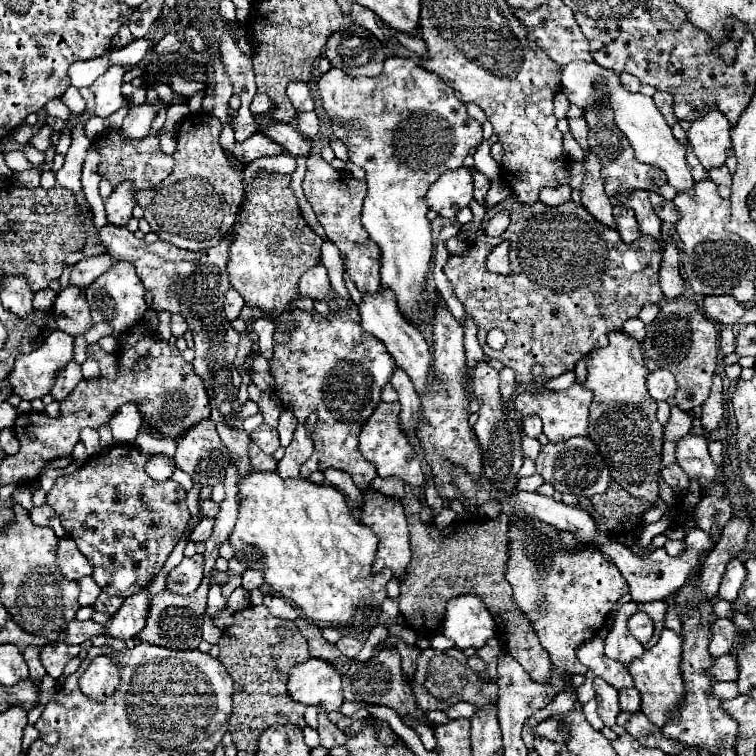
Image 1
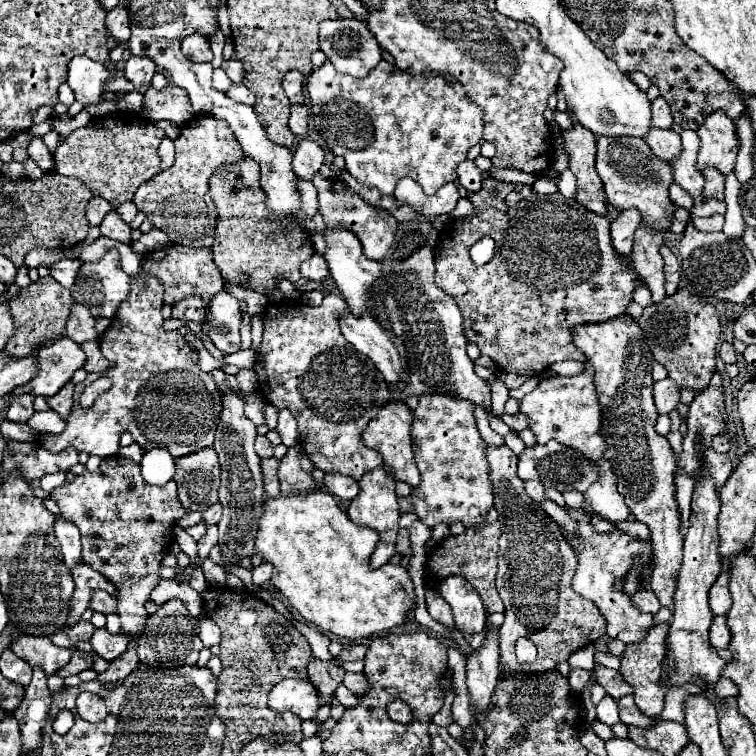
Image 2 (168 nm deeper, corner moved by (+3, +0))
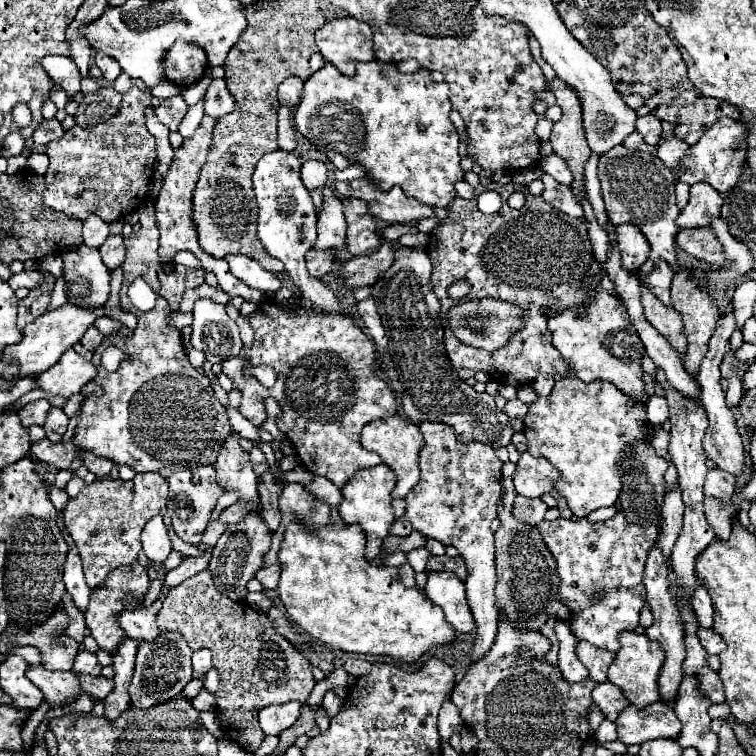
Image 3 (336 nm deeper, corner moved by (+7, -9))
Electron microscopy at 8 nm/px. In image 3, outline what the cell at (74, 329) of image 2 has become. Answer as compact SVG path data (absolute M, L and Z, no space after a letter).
M90 326L88 330L86 330L86 334L82 336L82 346L86 348L86 350L90 350L90 352L94 352L96 350L96 346L100 346L100 342L104 340L104 334L96 328L96 326Z

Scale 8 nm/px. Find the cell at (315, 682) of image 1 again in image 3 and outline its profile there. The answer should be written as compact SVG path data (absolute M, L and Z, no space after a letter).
M286 702L286 704L272 704L260 710L260 726L266 736L278 736L282 730L290 728L300 716L300 702Z

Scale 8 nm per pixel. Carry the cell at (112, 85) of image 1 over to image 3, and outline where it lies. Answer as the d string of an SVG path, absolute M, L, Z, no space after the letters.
M44 56L42 66L46 74L50 74L50 78L64 88L68 98L80 92L80 72L68 56Z

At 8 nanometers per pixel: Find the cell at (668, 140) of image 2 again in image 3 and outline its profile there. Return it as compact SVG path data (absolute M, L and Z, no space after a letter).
M632 132L632 134L628 134L628 138L622 142L628 150L638 150L638 152L656 152L656 148L654 146L648 146L646 142L644 142L644 138L638 134L638 132Z

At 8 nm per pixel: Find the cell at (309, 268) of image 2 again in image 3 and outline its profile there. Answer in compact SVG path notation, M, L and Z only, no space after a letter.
M312 248L312 250L306 254L306 264L308 264L310 276L322 278L322 276L326 276L326 274L332 272L332 268L334 268L334 264L336 264L336 254L328 254L328 250L318 252L318 250Z

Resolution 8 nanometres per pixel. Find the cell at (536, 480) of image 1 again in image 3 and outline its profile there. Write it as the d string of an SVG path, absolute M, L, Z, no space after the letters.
M516 496L514 500L514 518L520 520L520 522L526 522L526 524L538 524L540 520L544 520L544 514L546 514L548 506L540 500L540 498L526 498L526 496Z

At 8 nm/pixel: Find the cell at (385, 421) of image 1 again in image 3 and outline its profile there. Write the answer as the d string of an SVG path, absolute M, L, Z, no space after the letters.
M390 416L390 418L382 418L376 422L370 422L364 426L362 430L362 438L360 438L362 446L370 452L376 452L382 462L386 466L390 466L396 476L398 476L398 484L392 490L392 498L406 498L406 494L418 484L420 480L420 468L418 468L418 458L420 458L420 450L422 450L422 434L418 430L416 424L408 422L408 418L404 416Z

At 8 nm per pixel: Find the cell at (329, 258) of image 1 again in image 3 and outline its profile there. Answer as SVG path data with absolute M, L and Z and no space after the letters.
M318 160L304 162L304 166L302 166L302 182L308 188L308 192L310 192L312 200L314 200L314 206L318 210L320 204L322 204L322 190L328 184L326 164L318 162Z

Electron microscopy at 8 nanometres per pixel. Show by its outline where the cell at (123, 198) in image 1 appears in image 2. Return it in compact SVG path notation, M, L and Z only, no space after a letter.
M112 209L104 219L102 219L102 225L100 225L100 231L102 235L110 237L110 239L116 239L120 243L130 243L130 227L128 223L118 215L116 209Z

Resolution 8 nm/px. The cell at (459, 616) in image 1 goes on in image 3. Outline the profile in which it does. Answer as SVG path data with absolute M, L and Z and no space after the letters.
M428 572L424 594L444 610L446 620L458 632L472 632L474 618L466 602L466 588L460 578L452 572Z

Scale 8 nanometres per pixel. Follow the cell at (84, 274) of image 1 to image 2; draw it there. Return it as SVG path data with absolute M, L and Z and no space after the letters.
M62 259L62 261L58 261L56 265L50 267L50 275L60 285L64 285L66 289L70 289L70 285L76 281L76 273L80 271L80 265L82 265L80 259Z

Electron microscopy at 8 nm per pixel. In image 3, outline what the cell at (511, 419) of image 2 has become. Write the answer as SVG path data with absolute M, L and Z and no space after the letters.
M396 244L396 262L392 264L392 270L386 270L386 274L376 282L376 286L370 286L366 292L374 296L378 314L382 318L382 326L388 334L388 352L392 356L394 368L398 372L398 378L404 390L402 410L406 418L414 424L442 422L450 426L456 438L460 438L460 442L484 442L486 446L492 446L492 448L508 446L514 434L510 426L510 418L502 410L496 408L494 398L490 394L486 392L480 394L470 384L460 380L444 352L444 328L442 328L442 318L440 318L440 300L432 292L430 272L432 272L432 262L424 250L410 250L410 248Z

